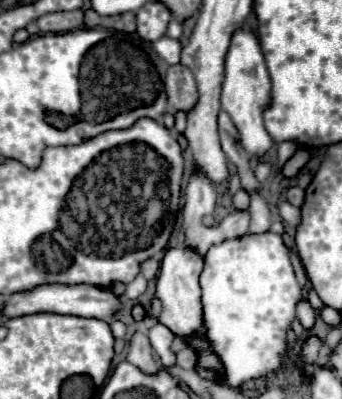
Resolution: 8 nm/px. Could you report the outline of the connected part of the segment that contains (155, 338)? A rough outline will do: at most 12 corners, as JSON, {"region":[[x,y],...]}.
{"region":[[161,323],[149,329],[150,343],[163,367],[175,363],[175,335]]}

